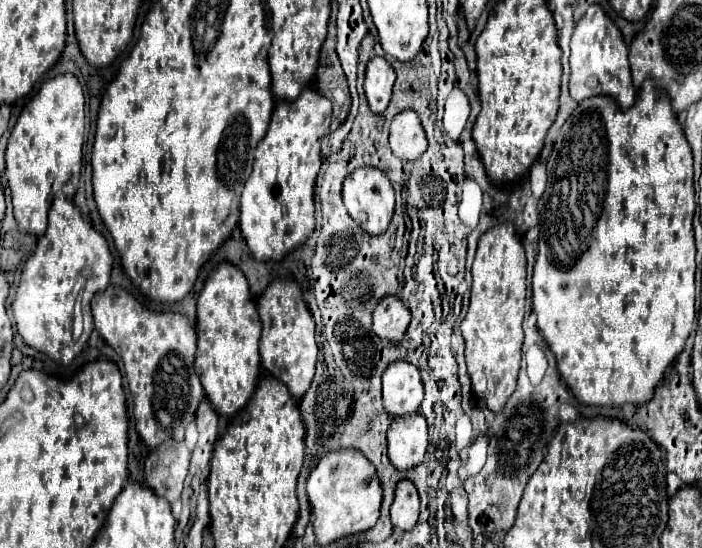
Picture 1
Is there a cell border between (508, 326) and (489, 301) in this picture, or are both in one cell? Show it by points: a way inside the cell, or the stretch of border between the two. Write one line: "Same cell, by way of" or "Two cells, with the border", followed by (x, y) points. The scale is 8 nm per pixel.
Same cell, by way of (494, 318)

